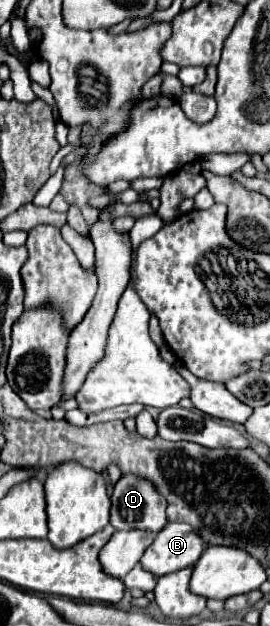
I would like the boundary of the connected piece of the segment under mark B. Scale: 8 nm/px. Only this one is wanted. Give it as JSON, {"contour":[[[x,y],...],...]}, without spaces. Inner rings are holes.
{"contour":[[[167,522],[155,542],[145,550],[141,564],[155,576],[177,572],[199,560],[205,548],[203,538],[187,522]]]}

